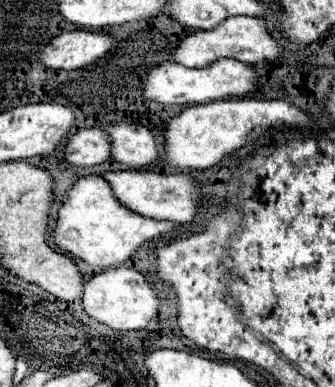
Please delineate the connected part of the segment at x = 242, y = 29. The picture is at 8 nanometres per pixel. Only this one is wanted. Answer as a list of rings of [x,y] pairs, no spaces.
[[[227,17],[213,29],[185,35],[185,39],[181,39],[181,43],[173,49],[173,61],[183,67],[203,67],[223,57],[253,65],[259,61],[275,61],[279,55],[281,49],[277,45],[277,35],[267,29],[263,19],[257,17]]]

